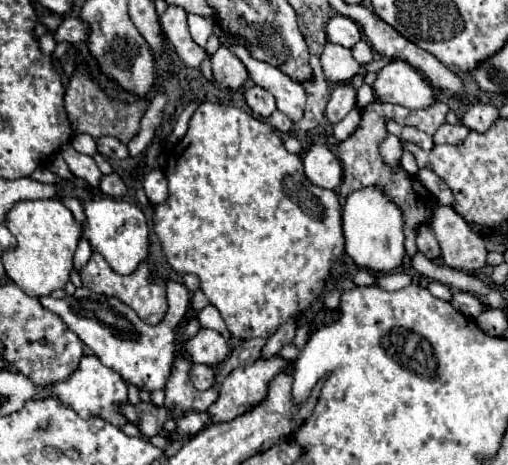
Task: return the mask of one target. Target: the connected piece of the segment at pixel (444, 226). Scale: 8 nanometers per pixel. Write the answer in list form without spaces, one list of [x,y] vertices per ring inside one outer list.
[[[437,206],[431,218],[433,234],[441,246],[443,262],[461,272],[475,272],[486,265],[487,250],[483,238],[467,226],[467,222],[453,214],[451,206]]]

